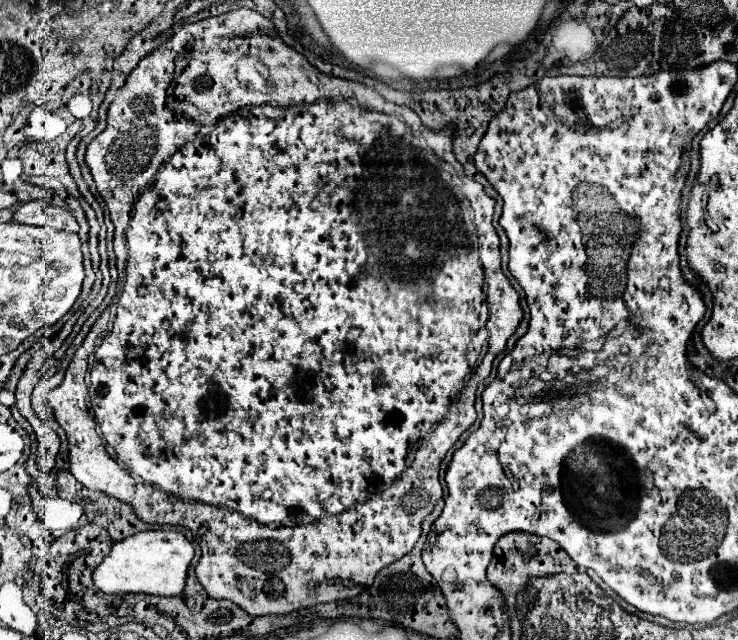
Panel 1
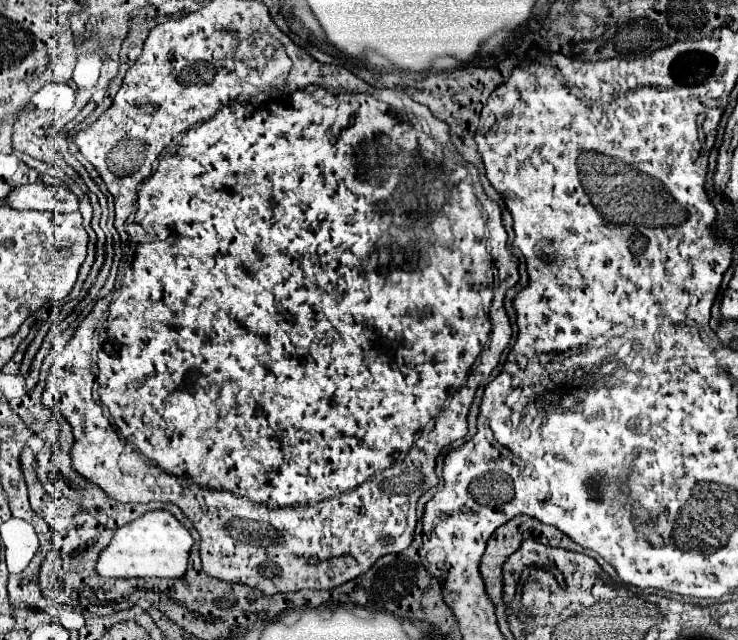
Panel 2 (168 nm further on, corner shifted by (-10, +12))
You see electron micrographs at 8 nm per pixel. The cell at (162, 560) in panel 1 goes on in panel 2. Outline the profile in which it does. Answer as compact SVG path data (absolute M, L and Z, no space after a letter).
M166 510L146 512L138 520L118 528L112 542L98 556L96 572L112 578L178 578L186 574L188 556L194 546L190 532Z

